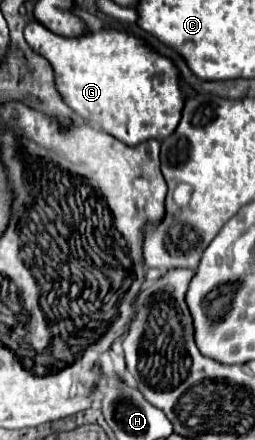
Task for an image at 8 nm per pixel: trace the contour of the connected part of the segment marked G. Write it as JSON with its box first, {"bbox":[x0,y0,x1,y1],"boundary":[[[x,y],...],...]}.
{"bbox":[25,23,185,145],"boundary":[[[29,23],[25,27],[25,39],[37,53],[45,55],[55,73],[55,87],[61,93],[63,101],[85,121],[101,127],[103,131],[115,135],[119,141],[127,145],[139,145],[147,139],[163,141],[169,137],[175,127],[179,125],[181,111],[185,99],[179,91],[179,71],[167,57],[159,55],[157,51],[147,51],[139,39],[131,39],[131,35],[119,35],[119,31],[97,31],[93,35],[83,37],[59,37],[53,35],[39,23]]]}

